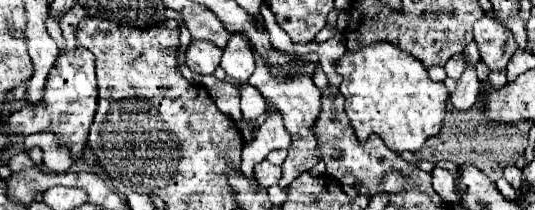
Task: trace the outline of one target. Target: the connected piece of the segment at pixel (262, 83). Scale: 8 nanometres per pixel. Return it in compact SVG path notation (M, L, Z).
M252 48L252 54L256 58L256 70L248 78L248 84L258 88L260 94L282 112L284 126L286 126L286 130L292 136L292 144L288 148L288 158L282 164L282 178L278 182L282 188L286 188L296 176L300 176L302 172L308 172L318 162L318 158L320 158L320 152L316 148L316 138L314 138L314 134L310 130L314 126L314 120L316 120L318 112L320 112L320 94L322 94L320 88L312 82L312 70L316 70L316 64L314 62L306 64L304 70L300 72L300 76L276 78L272 74L274 68L270 68L270 64L266 64L266 60L256 52L256 48Z

